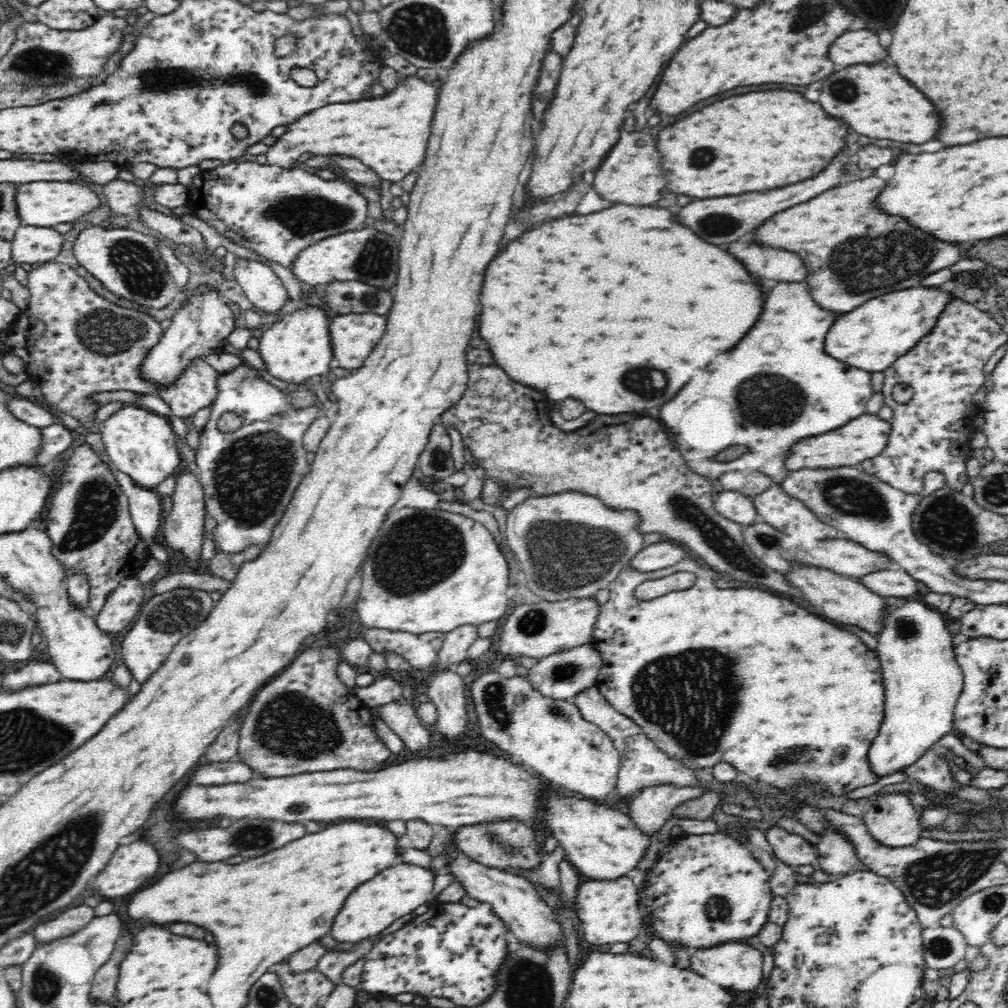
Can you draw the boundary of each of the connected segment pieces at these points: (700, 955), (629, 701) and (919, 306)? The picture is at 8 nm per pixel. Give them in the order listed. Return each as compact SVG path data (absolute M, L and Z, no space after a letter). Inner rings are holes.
M734 940L698 948L688 960L694 972L706 974L708 978L714 978L714 982L722 982L722 986L730 986L732 990L754 990L762 982L763 958L762 953L752 945Z
M689 555L678 564L662 568L654 572L635 570L628 565L620 572L616 580L608 584L609 599L602 606L602 614L598 616L594 628L594 645L600 649L604 657L604 668L596 678L596 686L608 702L620 713L634 718L656 743L656 746L673 759L676 758L688 769L697 770L712 768L719 762L728 762L744 775L749 781L763 785L771 785L785 789L802 783L819 784L826 791L840 797L846 792L872 786L880 782L881 776L875 772L870 763L870 746L878 738L880 726L884 722L884 682L878 652L868 648L856 634L834 626L832 622L822 620L820 616L800 608L796 600L784 600L780 596L768 594L764 590L742 590L742 588L718 588L714 586L716 578L730 578L730 574L719 572L696 556ZM677 572L690 572L696 575L695 584L683 591L667 593L650 600L639 600L634 596L634 590L644 580L658 580Z
M942 286L914 287L871 299L857 310L842 313L826 337L827 352L864 371L890 369L898 358L909 354L922 338L930 335L946 308L958 299L957 294L943 290Z

